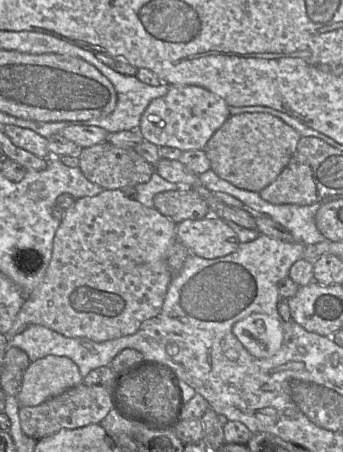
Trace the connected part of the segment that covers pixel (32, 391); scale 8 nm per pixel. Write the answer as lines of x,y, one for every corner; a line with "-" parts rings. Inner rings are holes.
49,355
24,371
17,396
21,406
37,406
83,383
77,364
69,357

